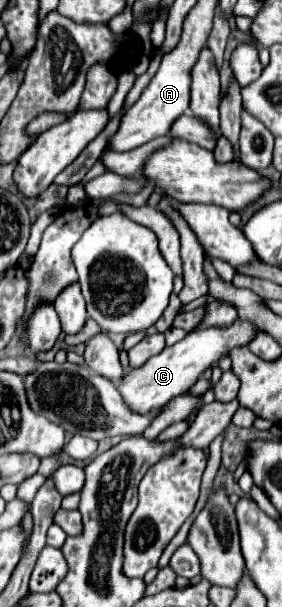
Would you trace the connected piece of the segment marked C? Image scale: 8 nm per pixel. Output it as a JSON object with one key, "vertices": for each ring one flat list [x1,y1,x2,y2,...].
{"vertices":[[236,320,230,328,208,328,208,330,190,332,186,334,186,338,182,338,174,346,166,346,160,354,152,356,144,366,124,374,116,388,120,390,124,404,132,412,150,414,152,410,162,408,176,394,182,394,188,388,192,388,208,366,214,366,232,348,246,346,254,338,254,334,256,334,256,326,244,320]]}

